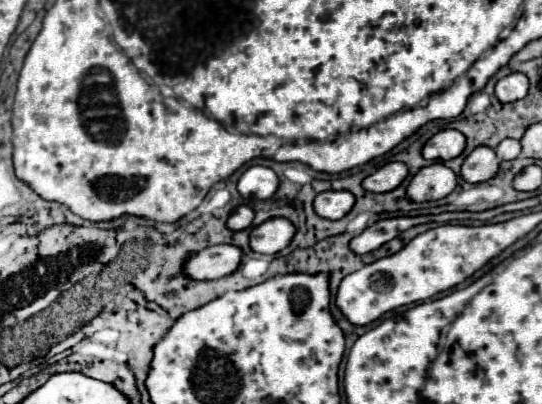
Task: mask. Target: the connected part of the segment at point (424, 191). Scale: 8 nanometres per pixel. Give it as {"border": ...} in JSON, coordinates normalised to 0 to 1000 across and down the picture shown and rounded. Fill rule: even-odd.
{"border":[[[817,403],[780,413],[755,453],[751,483],[762,498],[806,498],[825,488],[843,463],[839,428]]]}

